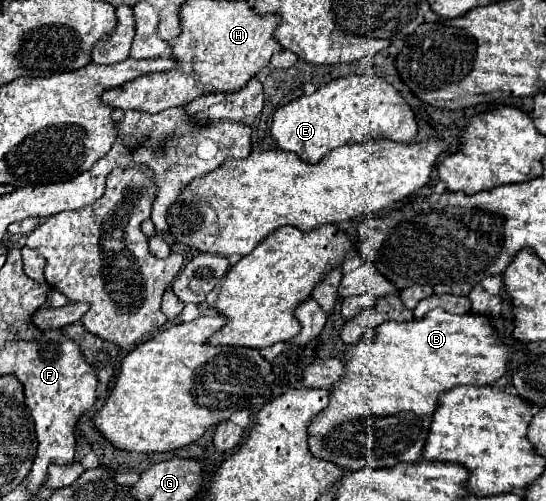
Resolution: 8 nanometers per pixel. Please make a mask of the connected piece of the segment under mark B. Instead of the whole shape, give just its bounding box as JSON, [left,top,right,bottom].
[308,309,512,471]

